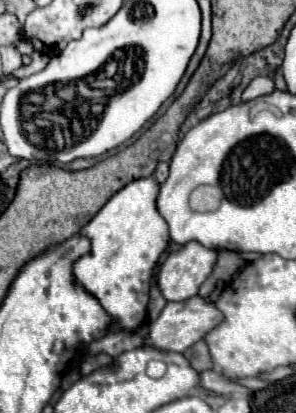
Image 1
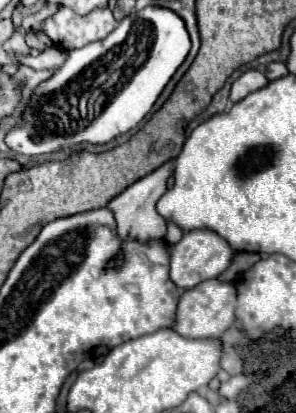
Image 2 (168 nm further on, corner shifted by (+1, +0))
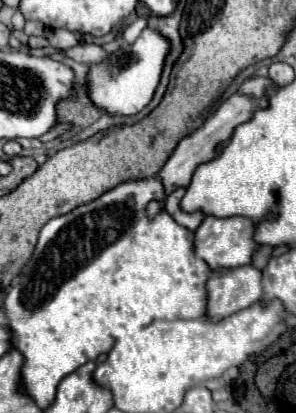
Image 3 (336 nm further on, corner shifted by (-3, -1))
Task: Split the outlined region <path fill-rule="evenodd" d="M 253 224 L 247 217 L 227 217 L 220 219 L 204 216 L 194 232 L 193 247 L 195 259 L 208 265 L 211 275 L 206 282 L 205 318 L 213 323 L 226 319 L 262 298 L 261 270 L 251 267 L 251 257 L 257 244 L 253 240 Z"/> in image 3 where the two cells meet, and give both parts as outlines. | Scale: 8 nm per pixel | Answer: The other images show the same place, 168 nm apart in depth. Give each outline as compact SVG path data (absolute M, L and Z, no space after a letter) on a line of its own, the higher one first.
M210 215L204 216L198 229L193 231L195 259L206 262L210 272L251 264L251 257L257 248L257 244L253 240L253 231L252 221L247 217L235 216L220 219Z
M251 267L220 269L211 272L206 282L205 318L213 323L226 319L262 298L261 270Z

